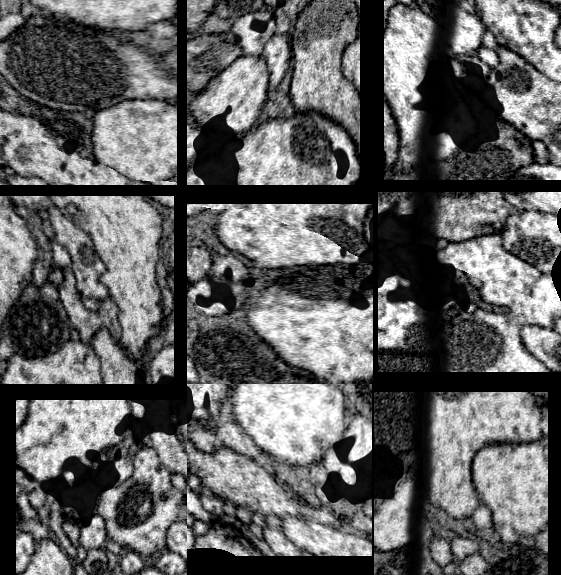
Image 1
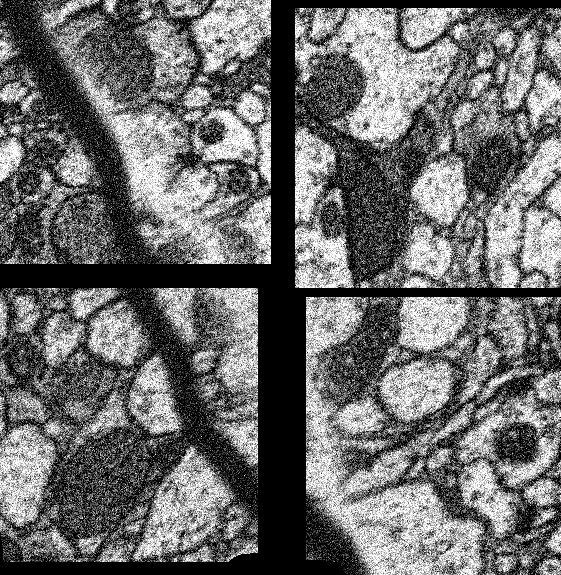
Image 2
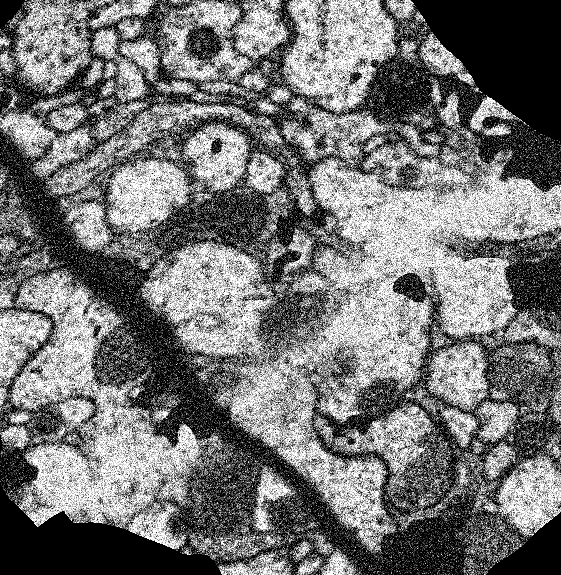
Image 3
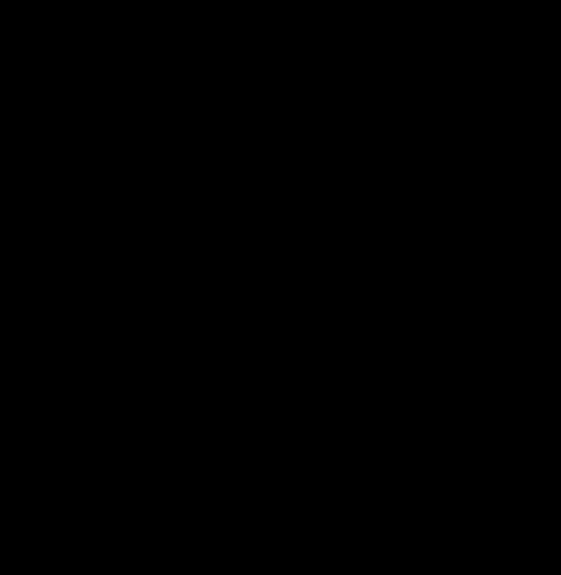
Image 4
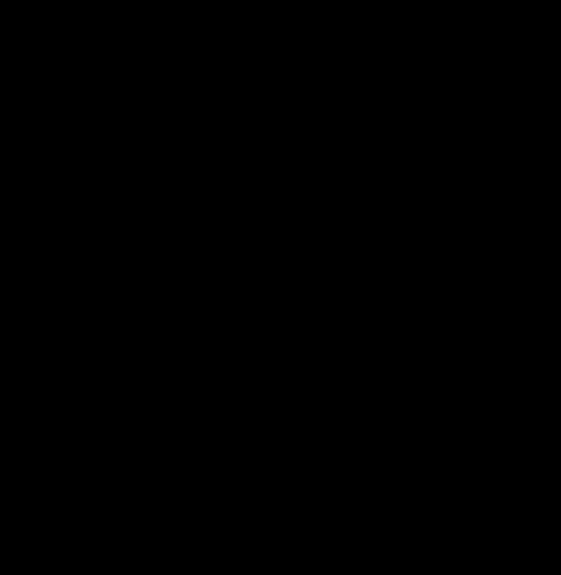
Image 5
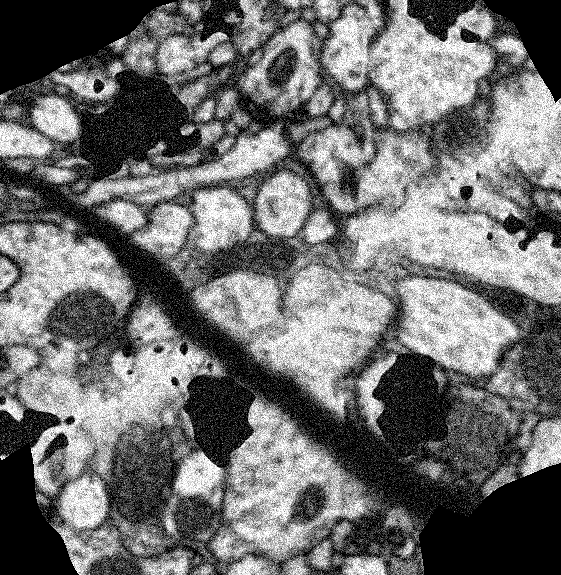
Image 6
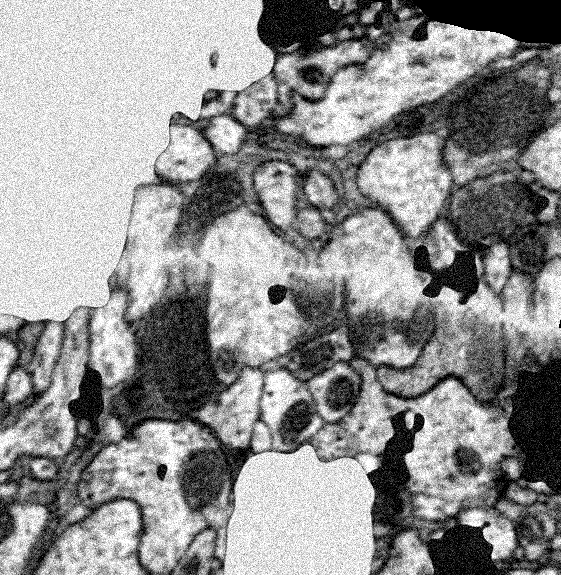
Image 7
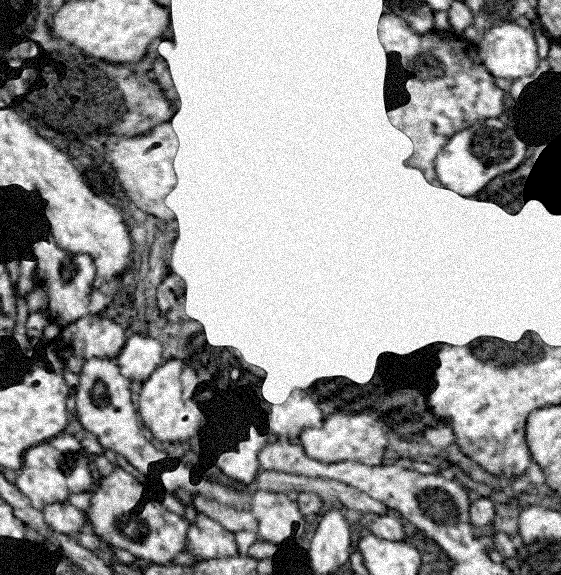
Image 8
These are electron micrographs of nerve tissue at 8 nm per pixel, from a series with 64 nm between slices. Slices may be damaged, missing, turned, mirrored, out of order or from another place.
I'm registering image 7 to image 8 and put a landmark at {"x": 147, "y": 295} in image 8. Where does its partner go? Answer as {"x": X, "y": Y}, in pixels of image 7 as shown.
{"x": 282, "y": 148}

